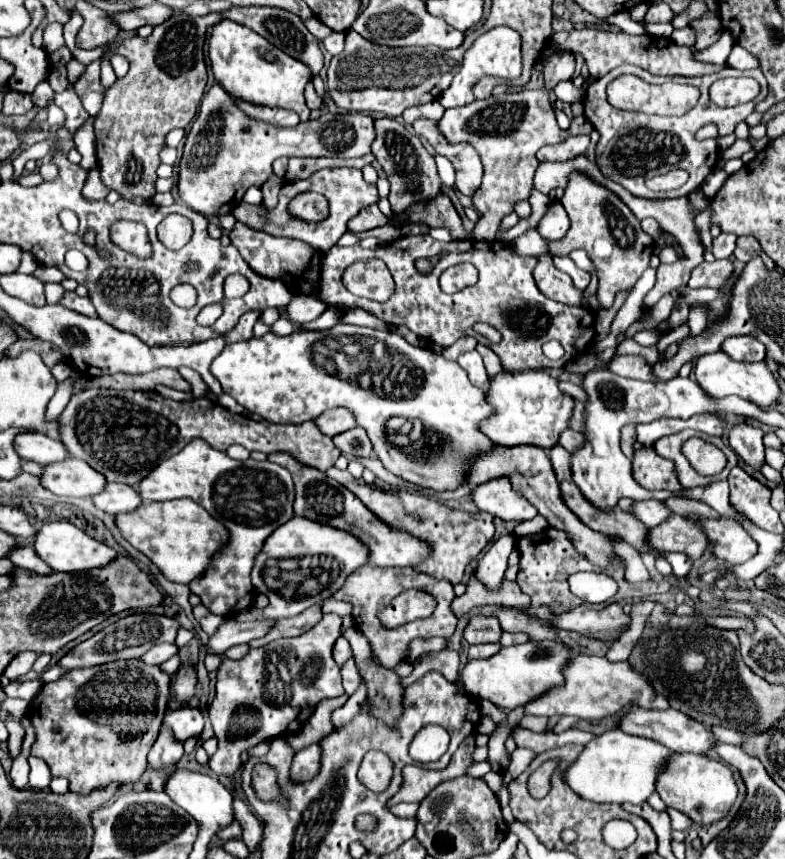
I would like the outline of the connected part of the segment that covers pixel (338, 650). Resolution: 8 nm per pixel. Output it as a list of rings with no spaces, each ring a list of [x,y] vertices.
[[[340,636],[336,640],[336,644],[334,644],[334,660],[336,660],[336,664],[342,666],[350,656],[352,656],[352,648],[348,646],[348,640],[344,636]]]

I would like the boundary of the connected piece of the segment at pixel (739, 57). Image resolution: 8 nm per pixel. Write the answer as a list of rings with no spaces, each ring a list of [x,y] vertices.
[[[734,46],[726,64],[730,68],[736,68],[736,70],[748,70],[748,68],[758,68],[756,64],[756,58],[752,58],[752,54],[746,54],[746,50],[742,46]]]

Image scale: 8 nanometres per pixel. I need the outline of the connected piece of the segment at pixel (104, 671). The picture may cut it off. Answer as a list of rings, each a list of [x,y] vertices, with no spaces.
[[[140,658],[114,660],[102,666],[76,668],[66,672],[60,680],[42,686],[38,696],[28,706],[28,718],[36,728],[32,756],[42,758],[48,764],[52,776],[68,778],[70,790],[80,794],[104,788],[110,782],[128,784],[140,780],[148,766],[146,756],[156,740],[168,708],[170,682],[170,676],[160,666],[150,666]]]

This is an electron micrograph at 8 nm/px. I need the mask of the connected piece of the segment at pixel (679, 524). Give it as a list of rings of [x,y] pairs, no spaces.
[[[670,514],[664,522],[650,528],[646,534],[646,544],[652,550],[674,550],[686,554],[690,560],[696,560],[708,548],[708,540],[694,522],[684,520],[682,516]]]

